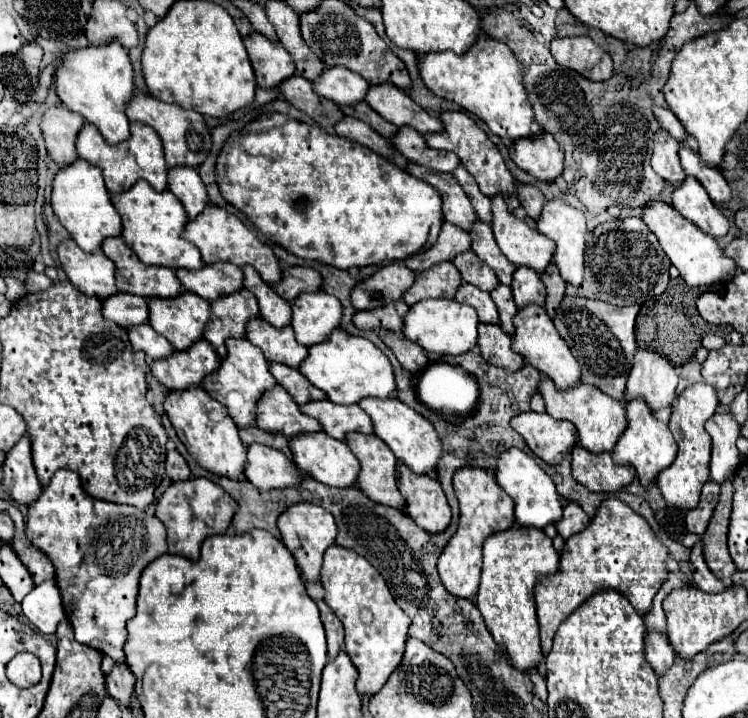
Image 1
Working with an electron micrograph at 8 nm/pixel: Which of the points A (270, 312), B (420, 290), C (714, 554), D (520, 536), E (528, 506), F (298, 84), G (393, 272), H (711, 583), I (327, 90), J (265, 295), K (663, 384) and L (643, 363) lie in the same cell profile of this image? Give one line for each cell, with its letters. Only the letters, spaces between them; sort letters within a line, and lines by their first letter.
A J
B
C
D
E
F
G
H
I
K L

